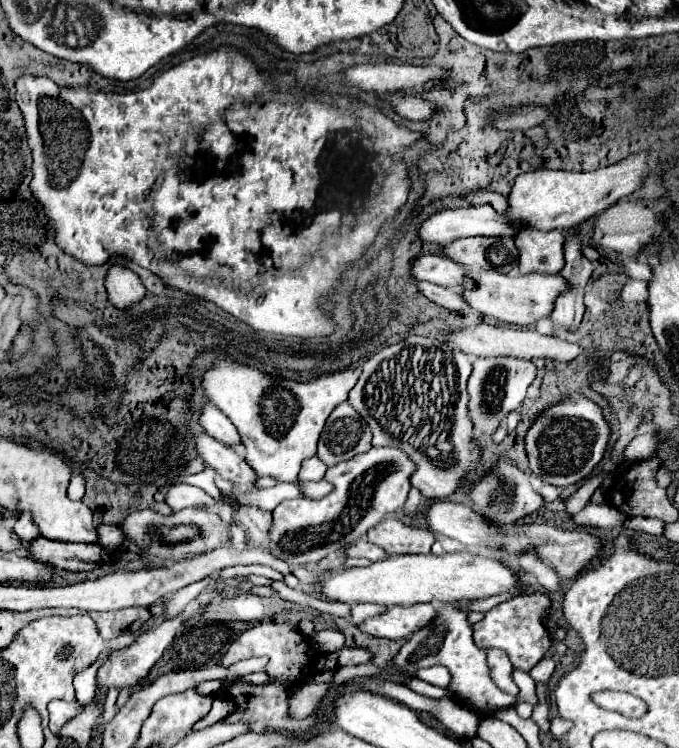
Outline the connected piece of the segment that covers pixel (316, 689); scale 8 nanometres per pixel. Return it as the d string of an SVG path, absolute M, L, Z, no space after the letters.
M300 684L298 688L292 690L288 698L288 708L290 716L296 720L302 720L314 712L314 708L320 704L320 700L326 696L328 684Z

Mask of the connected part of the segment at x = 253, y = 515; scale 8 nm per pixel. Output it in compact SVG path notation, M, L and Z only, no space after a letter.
M246 508L250 520L268 536L270 534L270 528L272 528L272 512L264 512L264 510L258 510L258 508Z

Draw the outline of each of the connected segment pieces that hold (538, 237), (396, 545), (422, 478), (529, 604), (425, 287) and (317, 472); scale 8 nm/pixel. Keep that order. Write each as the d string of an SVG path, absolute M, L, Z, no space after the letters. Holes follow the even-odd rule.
M518 222L514 244L518 248L520 272L548 272L558 274L560 266L564 266L562 244L564 236L558 230L538 230L530 224Z
M384 520L368 532L368 542L380 546L388 556L430 554L430 546L436 542L436 536L426 528L404 524L400 520Z
M408 336L400 344L394 346L384 346L380 352L372 354L368 360L362 364L364 372L358 378L358 384L352 388L348 404L360 412L360 416L368 422L372 428L374 446L394 446L400 448L408 458L416 464L416 470L410 476L410 484L416 486L426 500L444 500L448 498L460 484L460 478L470 470L474 460L478 460L478 448L472 444L472 422L468 416L468 378L472 374L472 362L464 352L458 348L452 348L450 344L438 342L434 338L424 338L424 336ZM414 374L432 374L426 378L432 378L430 382L398 382L400 378L418 378Z
M522 592L508 602L492 608L486 612L484 620L474 624L474 640L480 648L500 648L508 654L514 668L530 670L550 648L552 648L552 634L544 626L544 618L548 614L550 598L542 592Z
M414 282L416 288L420 290L420 294L424 294L428 300L436 302L442 308L454 310L454 312L470 312L470 308L464 304L464 298L460 298L460 294L456 294L450 288L442 288L442 286L434 286L430 282Z
M318 456L308 458L308 460L304 460L304 464L302 464L302 468L300 468L298 480L300 480L300 482L306 482L306 480L318 482L318 480L324 478L324 472L326 472L326 470L328 470L328 468L318 460Z

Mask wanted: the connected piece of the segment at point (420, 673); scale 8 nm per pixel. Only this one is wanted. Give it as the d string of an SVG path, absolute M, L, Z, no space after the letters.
M444 666L420 668L420 670L416 670L414 676L420 678L420 680L424 680L424 682L428 682L428 684L440 686L440 688L448 688L450 686L450 672Z

